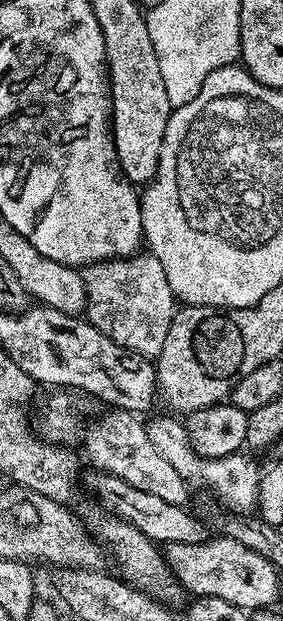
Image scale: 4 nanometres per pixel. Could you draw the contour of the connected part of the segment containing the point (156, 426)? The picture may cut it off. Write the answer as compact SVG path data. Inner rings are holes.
M170 414L159 415L156 419L147 419L145 426L149 433L149 441L181 473L181 477L187 480L192 488L204 487L221 506L227 511L232 511L232 516L247 517L259 506L259 481L261 478L261 467L258 467L251 459L246 459L246 454L236 453L226 455L220 459L207 459L199 455L191 447L187 428L182 422L179 423Z

